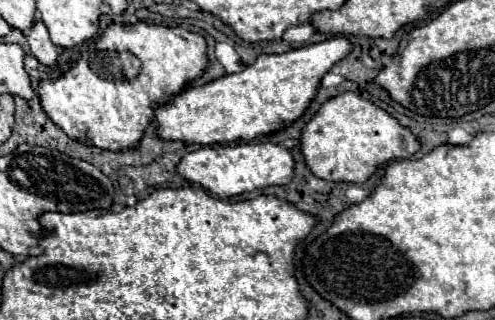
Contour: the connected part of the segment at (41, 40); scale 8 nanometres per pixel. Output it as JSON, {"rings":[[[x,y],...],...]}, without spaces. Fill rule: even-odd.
{"rings":[[[39,17],[31,25],[31,29],[27,31],[27,41],[29,41],[31,53],[39,59],[39,63],[43,63],[47,67],[55,63],[55,59],[57,59],[57,47],[51,43],[51,39],[47,35],[47,27],[43,25],[43,21]]]}

